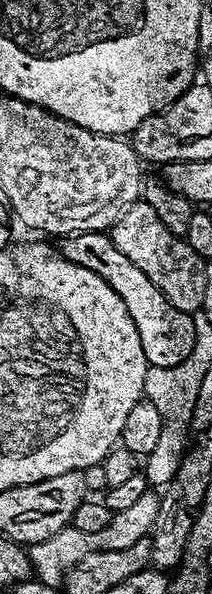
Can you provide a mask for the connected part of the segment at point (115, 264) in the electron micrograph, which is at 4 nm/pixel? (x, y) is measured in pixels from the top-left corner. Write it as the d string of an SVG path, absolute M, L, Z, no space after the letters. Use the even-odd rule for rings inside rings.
M74 232L60 241L59 251L67 262L75 262L75 266L83 266L83 270L91 270L91 274L99 274L119 298L127 306L127 314L131 314L131 322L135 322L135 330L139 330L139 342L143 342L143 354L147 362L154 368L175 366L191 354L191 346L195 346L195 322L192 315L167 302L165 295L115 246L112 235L105 232Z

